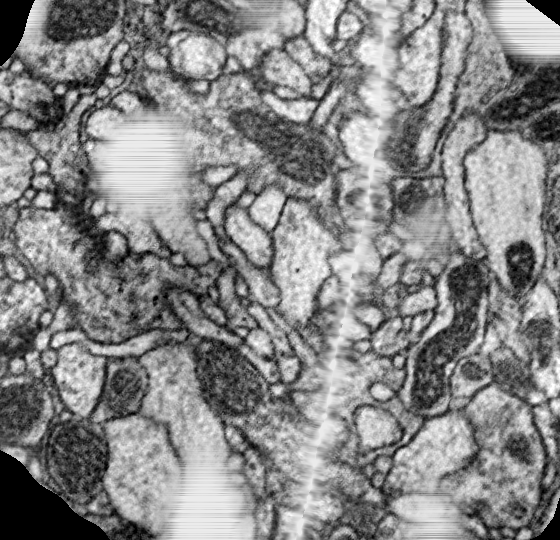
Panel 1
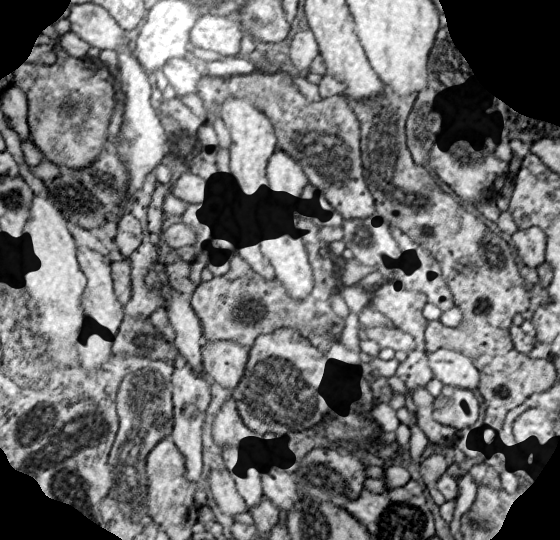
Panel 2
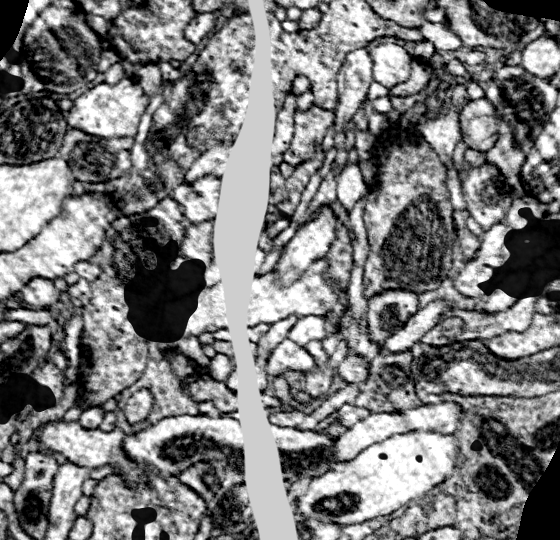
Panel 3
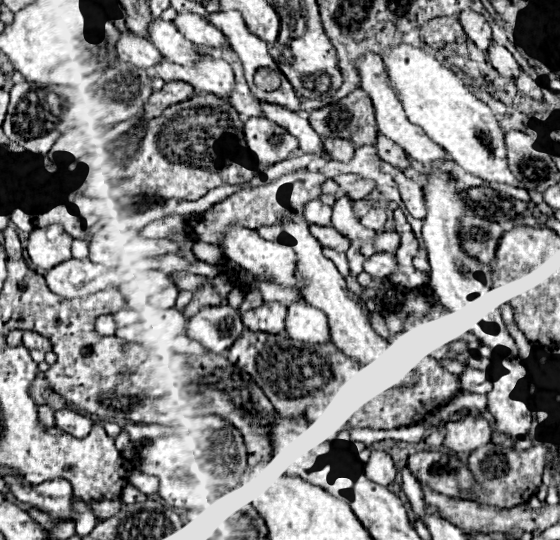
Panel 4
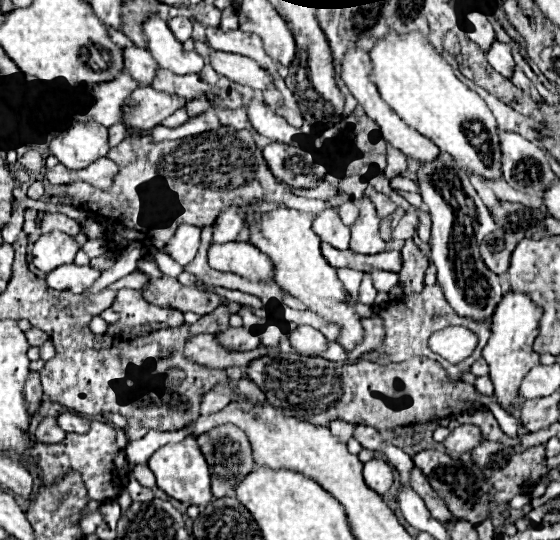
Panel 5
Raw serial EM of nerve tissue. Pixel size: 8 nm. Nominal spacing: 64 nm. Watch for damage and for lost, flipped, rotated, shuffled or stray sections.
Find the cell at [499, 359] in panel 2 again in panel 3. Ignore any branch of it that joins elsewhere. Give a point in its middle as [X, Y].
[238, 67]

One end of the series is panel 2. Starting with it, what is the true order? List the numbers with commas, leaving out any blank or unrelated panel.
2, 4, 3, 5, 1

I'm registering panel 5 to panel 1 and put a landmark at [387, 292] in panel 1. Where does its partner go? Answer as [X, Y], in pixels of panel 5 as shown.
[382, 229]

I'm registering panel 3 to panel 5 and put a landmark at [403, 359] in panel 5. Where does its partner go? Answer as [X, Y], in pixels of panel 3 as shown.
[146, 355]

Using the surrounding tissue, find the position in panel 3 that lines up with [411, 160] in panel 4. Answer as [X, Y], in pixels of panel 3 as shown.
[331, 433]

